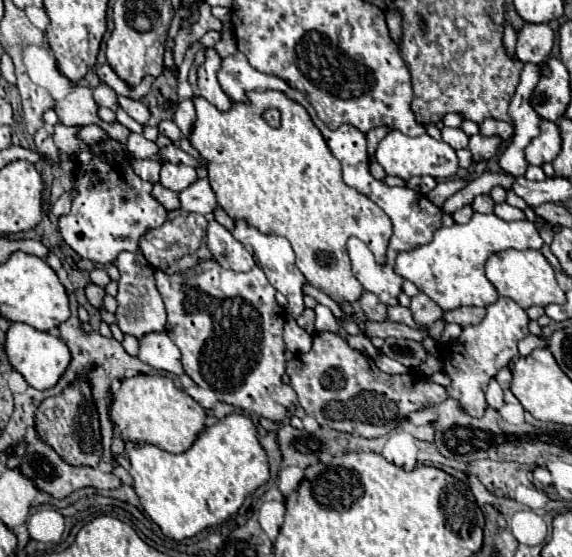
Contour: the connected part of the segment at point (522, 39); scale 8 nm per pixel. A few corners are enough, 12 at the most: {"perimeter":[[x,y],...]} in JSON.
{"perimeter":[[526,23],[518,29],[516,57],[542,63],[554,45],[550,25]]}

